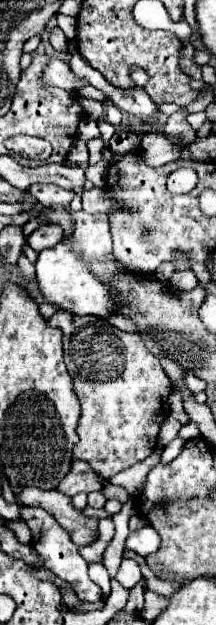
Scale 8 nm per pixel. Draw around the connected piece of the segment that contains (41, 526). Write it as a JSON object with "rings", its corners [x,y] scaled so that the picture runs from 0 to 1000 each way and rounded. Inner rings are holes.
{"rings":[[[106,810],[106,819],[88,822],[88,829],[116,832],[116,838],[134,842],[144,854],[153,854],[153,877],[162,877],[181,896],[199,899],[199,906],[218,912],[236,912],[245,918],[264,918],[282,928],[319,931],[329,941],[347,944],[347,950],[366,954],[366,960],[384,960],[384,963],[449,963],[468,957],[468,941],[403,925],[403,899],[366,886],[366,877],[329,867],[319,851],[199,813]]]}

